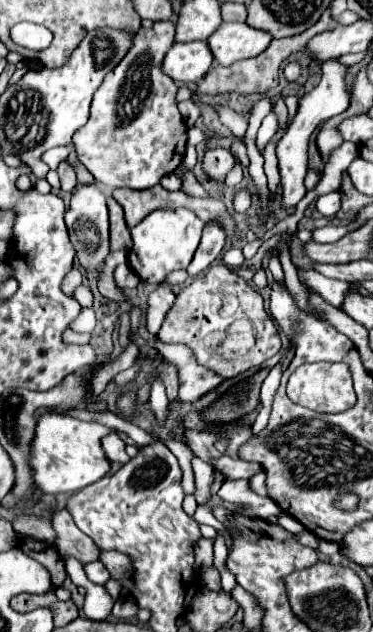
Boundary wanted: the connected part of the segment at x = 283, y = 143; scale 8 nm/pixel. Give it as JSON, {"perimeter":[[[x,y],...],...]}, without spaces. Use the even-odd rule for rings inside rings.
{"perimeter":[[[325,61],[321,69],[323,69],[321,83],[299,99],[297,115],[293,117],[289,129],[277,143],[277,159],[279,159],[279,175],[281,175],[281,185],[283,185],[283,205],[285,207],[297,205],[307,193],[303,179],[307,175],[307,161],[309,161],[307,149],[309,149],[311,135],[321,123],[325,123],[325,119],[331,119],[333,115],[339,115],[349,107],[349,93],[345,89],[345,69],[347,67],[339,65],[337,61]]]}

